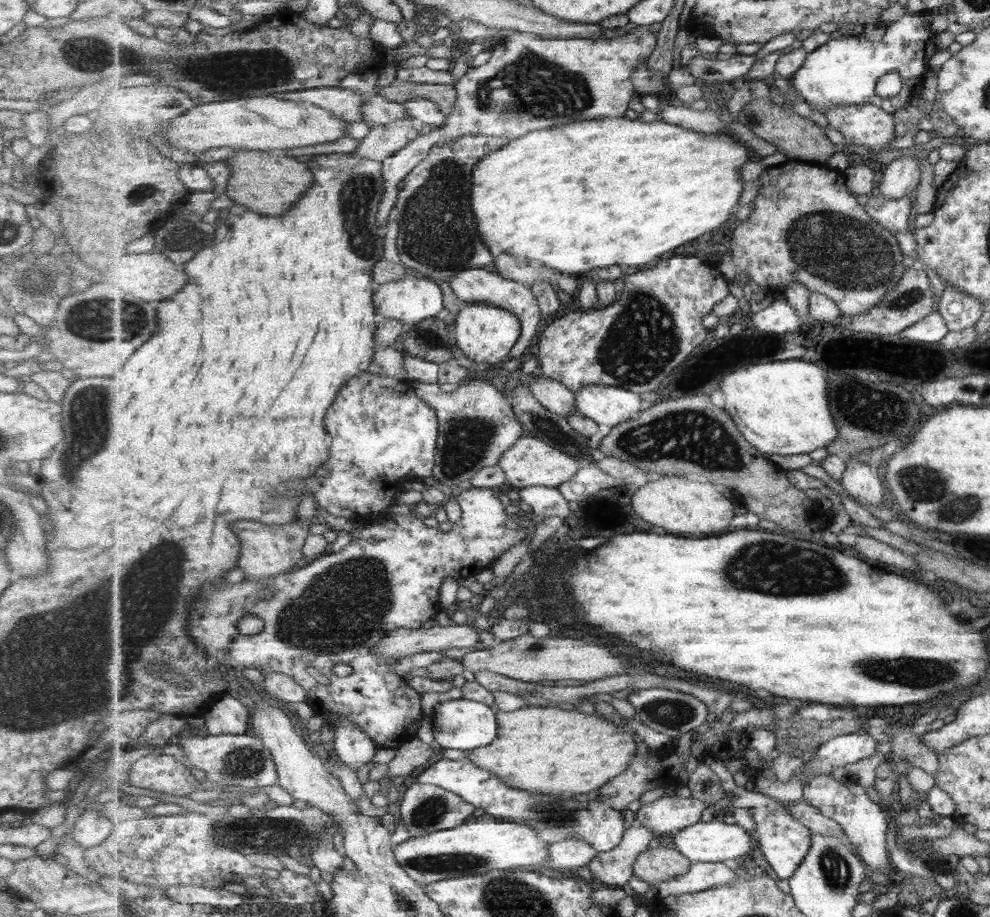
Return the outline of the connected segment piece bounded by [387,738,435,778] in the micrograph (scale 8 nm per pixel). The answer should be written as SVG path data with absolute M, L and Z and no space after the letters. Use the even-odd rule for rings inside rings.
M415 738L397 749L394 758L387 764L387 777L409 777L409 774L411 774L415 768L425 766L425 764L431 760L433 754L435 754L435 752L433 752L433 748L431 748L429 744L425 744L425 742L421 742L419 738Z

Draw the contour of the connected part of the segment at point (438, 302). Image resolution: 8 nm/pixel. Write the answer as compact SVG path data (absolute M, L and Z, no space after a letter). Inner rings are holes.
M413 272L401 280L376 285L374 303L379 317L395 318L410 327L426 318L437 316L444 307L444 294L439 280Z

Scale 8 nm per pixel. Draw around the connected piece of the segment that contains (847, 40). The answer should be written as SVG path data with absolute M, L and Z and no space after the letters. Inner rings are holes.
M905 13L901 19L886 24L880 41L869 41L863 34L835 35L815 52L808 52L805 66L789 81L801 98L820 113L836 106L875 104L895 114L909 104L913 94L919 94L923 74L930 70L928 60L940 50L936 38L929 23L923 22L917 13ZM891 72L901 74L903 90L893 99L886 99L876 93L876 86L882 76Z

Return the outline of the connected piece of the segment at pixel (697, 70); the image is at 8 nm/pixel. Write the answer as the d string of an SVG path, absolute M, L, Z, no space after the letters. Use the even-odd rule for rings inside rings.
M701 54L695 56L686 65L686 70L694 78L699 78L703 83L727 83L735 78L741 78L751 72L753 64L757 62L755 56L735 54L732 58L723 61L710 58Z

